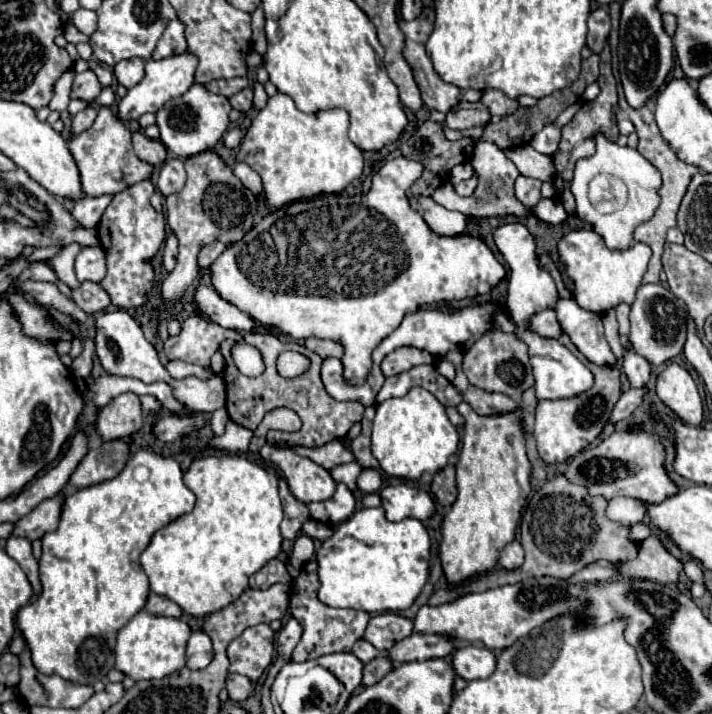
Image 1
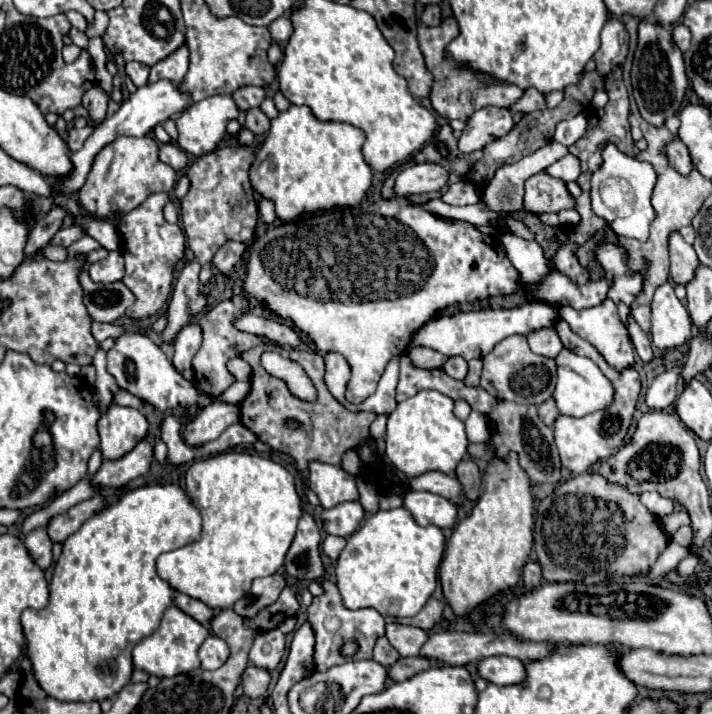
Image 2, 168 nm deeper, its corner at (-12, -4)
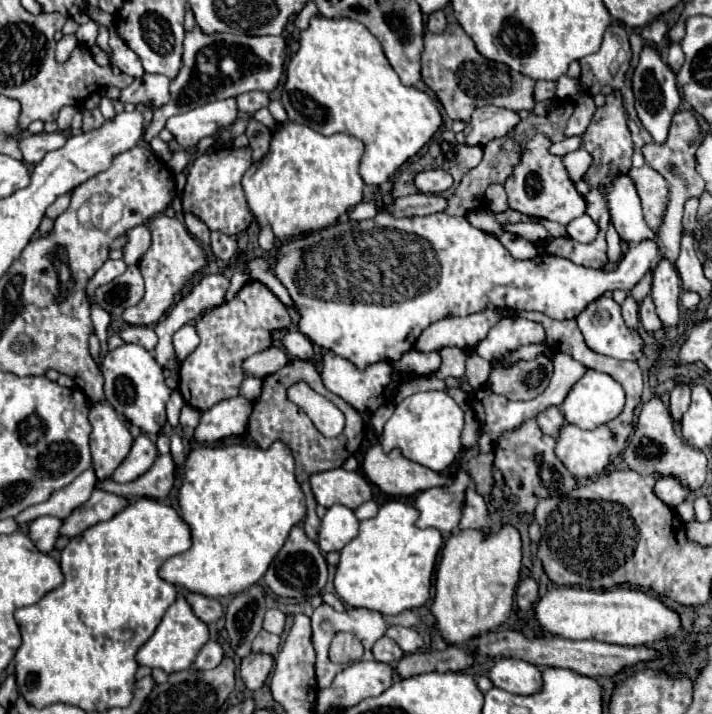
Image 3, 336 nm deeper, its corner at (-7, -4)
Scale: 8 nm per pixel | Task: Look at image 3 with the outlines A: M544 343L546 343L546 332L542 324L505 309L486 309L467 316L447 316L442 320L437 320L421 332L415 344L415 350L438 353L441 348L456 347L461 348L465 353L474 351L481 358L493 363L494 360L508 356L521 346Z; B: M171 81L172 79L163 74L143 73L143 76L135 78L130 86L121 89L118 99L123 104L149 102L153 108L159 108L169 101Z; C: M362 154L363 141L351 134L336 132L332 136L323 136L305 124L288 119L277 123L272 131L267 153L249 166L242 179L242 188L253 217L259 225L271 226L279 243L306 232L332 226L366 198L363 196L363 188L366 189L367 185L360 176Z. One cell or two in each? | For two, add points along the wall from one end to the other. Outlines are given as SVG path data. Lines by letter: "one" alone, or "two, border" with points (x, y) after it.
A: two, border (509, 312), (488, 330), (474, 346), (474, 350)
B: one
C: one

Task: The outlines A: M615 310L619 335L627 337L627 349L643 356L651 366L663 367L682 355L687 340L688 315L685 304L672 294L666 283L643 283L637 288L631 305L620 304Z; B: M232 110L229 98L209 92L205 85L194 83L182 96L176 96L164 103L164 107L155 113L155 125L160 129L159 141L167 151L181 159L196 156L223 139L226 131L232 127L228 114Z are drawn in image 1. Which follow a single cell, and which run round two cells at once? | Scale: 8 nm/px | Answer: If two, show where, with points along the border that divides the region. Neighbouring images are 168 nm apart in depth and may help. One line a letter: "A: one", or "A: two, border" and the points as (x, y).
A: two, border (630, 305), (628, 312), (629, 326), (626, 336)
B: one

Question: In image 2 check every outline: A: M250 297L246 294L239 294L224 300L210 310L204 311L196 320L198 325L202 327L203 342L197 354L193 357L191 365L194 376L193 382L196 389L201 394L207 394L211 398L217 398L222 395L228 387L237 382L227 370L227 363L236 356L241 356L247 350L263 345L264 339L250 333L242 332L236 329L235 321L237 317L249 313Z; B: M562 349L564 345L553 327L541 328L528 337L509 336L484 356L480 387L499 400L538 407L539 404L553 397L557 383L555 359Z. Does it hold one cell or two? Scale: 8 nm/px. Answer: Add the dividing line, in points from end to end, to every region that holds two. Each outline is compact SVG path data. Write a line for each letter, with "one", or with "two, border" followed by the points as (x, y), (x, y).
A: one
B: two, border (527, 337), (527, 344), (533, 351), (554, 359)

